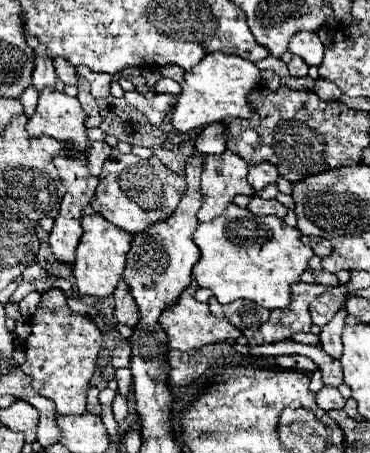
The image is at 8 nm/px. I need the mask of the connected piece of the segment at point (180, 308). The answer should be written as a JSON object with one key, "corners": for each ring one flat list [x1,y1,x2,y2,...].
{"corners":[[183,292,175,304,167,306,163,310,163,314,159,316,159,324,161,328,165,330,167,334,167,346,171,350,195,350,195,348,203,348,207,344,215,344,215,342,223,342,223,340,235,340,239,338,239,330,235,330,227,318,215,318,211,312,209,312,209,304,207,302,197,302,191,292]]}

